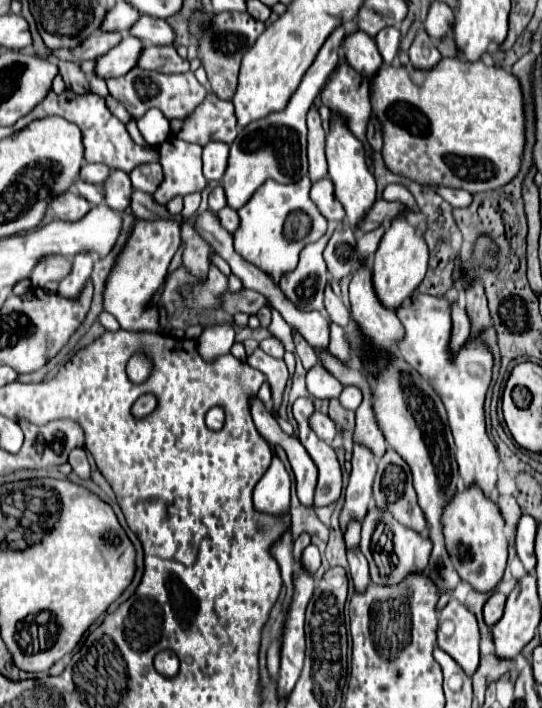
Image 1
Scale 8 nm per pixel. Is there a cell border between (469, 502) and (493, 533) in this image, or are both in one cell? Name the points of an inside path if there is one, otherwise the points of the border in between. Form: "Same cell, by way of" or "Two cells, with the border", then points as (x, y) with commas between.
Same cell, by way of (479, 529)

